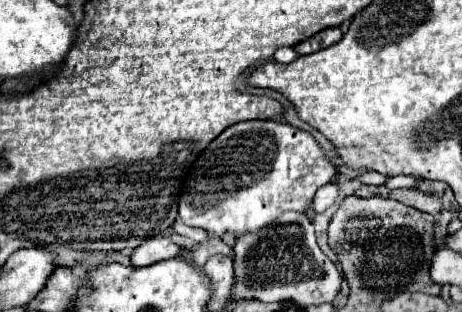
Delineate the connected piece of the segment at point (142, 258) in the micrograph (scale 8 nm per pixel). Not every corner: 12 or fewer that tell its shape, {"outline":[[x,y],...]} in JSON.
{"outline":[[149,238],[133,250],[131,264],[143,268],[183,250],[169,238]]}

